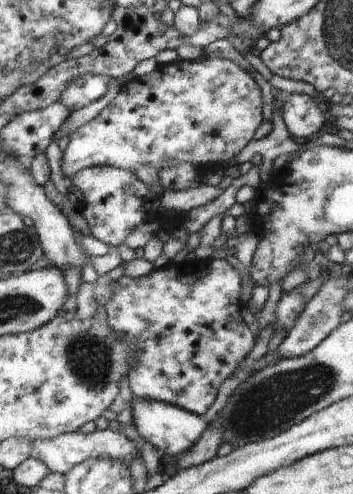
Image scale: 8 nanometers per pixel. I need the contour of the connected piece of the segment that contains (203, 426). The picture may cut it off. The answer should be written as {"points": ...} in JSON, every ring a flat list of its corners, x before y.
{"points":[[132,398,132,418,137,432,147,442,150,442,156,450,162,450,169,456,178,456,191,449,198,442,198,438,207,429,208,423,202,415,192,414,178,406,156,400,142,400]]}

